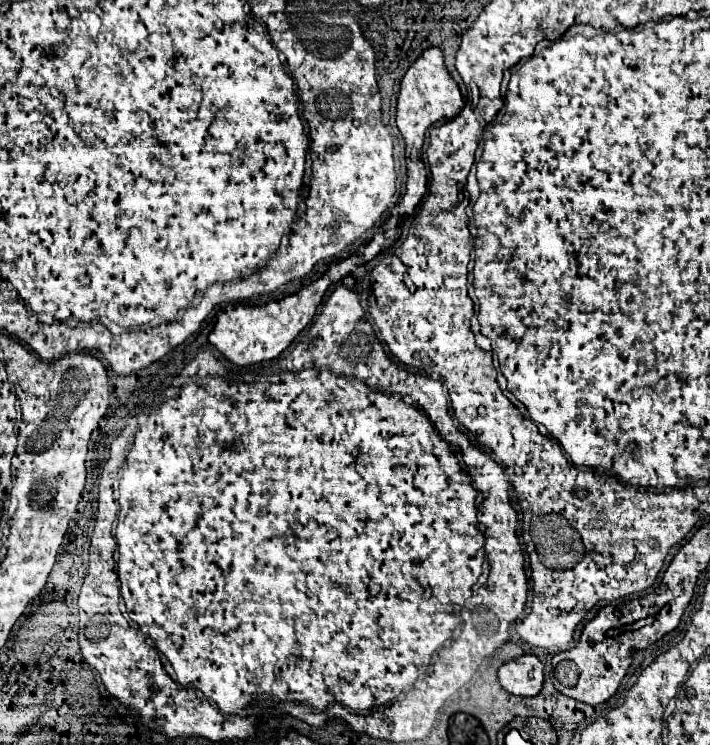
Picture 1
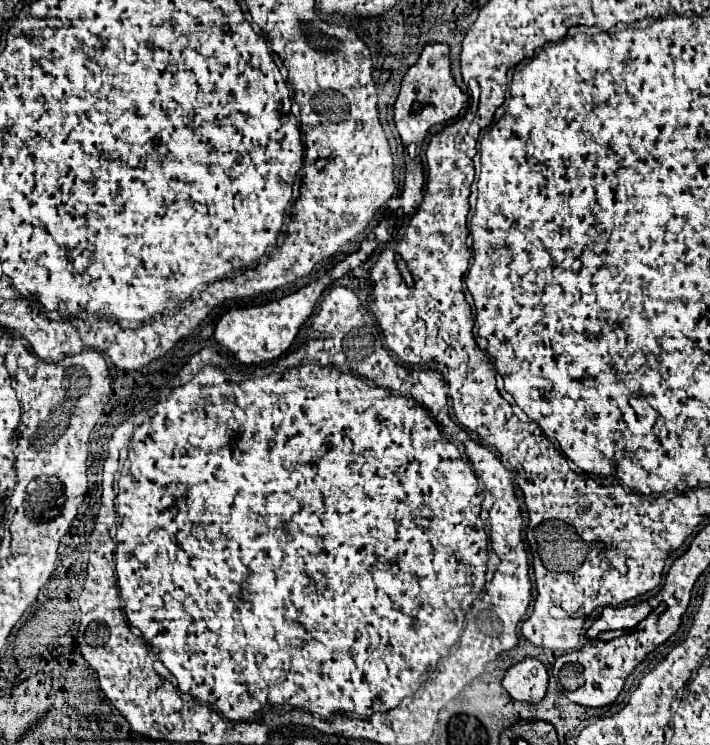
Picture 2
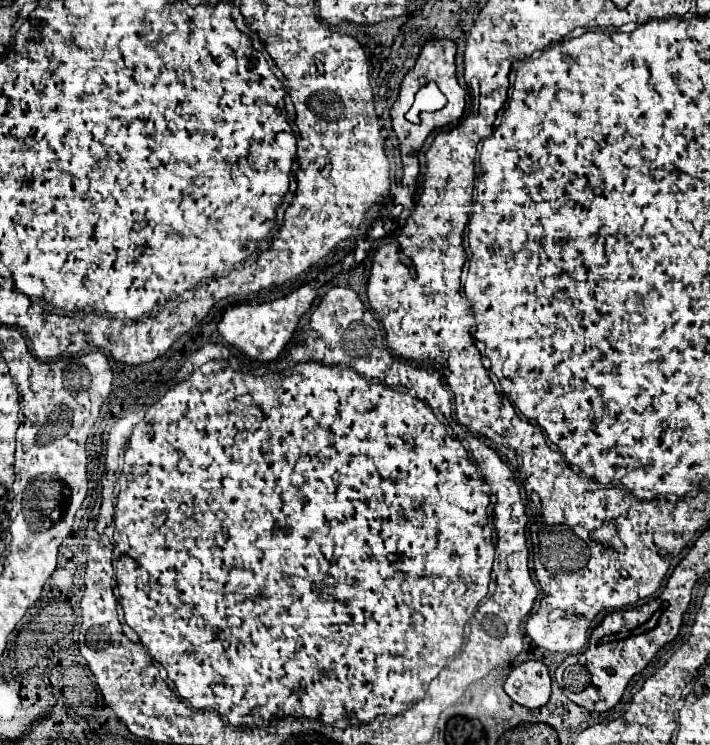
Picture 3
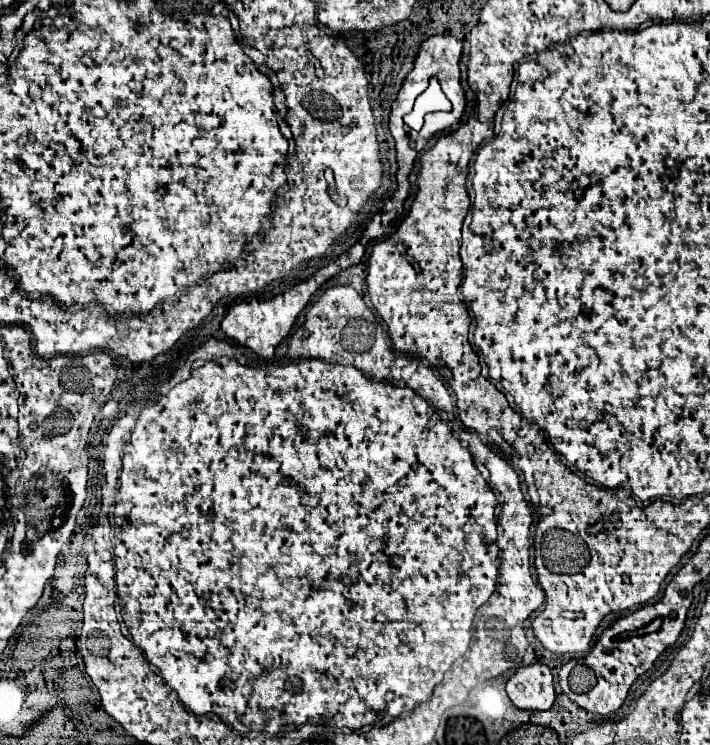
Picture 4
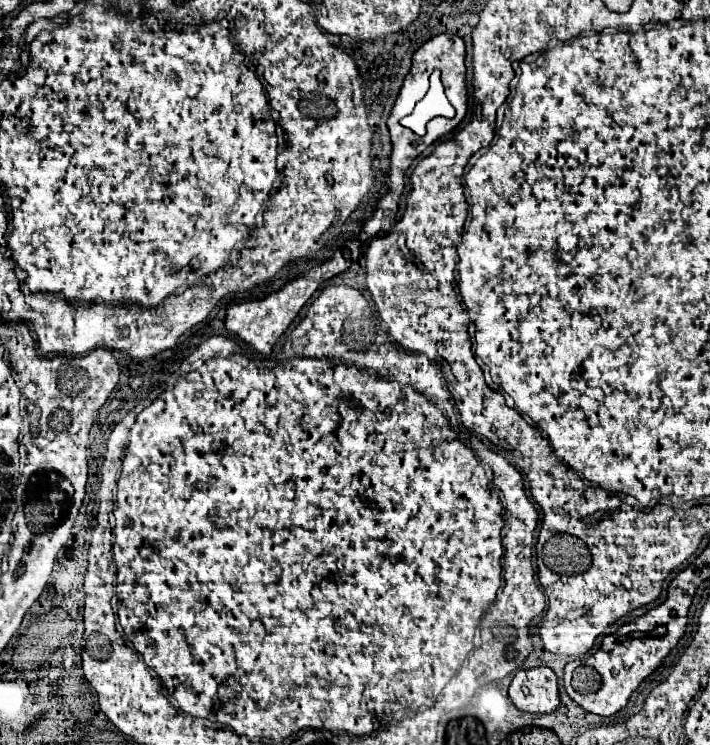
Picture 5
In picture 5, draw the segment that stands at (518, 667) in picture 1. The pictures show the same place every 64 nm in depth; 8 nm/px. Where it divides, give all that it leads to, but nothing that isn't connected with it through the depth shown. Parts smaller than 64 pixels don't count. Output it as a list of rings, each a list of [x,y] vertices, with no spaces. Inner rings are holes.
[[[546,666],[518,670],[508,688],[508,696],[512,704],[522,712],[554,712],[560,704],[556,674]]]

